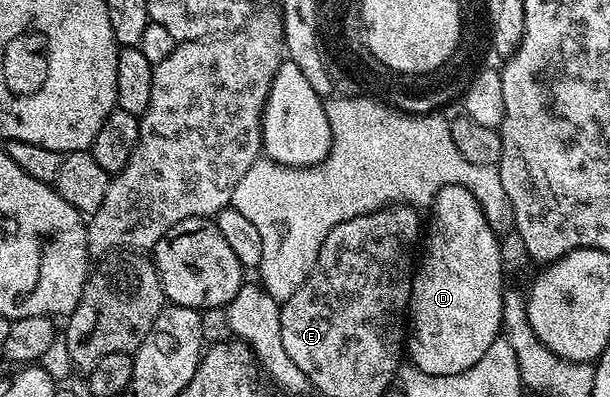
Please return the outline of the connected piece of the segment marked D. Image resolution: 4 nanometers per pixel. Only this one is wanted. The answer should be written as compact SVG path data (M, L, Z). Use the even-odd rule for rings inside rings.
M447 185L438 192L429 205L430 211L435 211L435 221L425 228L425 244L427 240L427 249L422 249L421 259L418 261L417 267L413 272L411 281L411 302L409 305L409 336L406 341L405 352L409 357L410 363L417 370L421 370L425 374L433 374L434 376L448 376L449 374L461 374L461 370L469 370L469 366L473 366L477 362L481 362L485 350L489 350L489 346L493 346L495 340L500 339L501 329L503 327L503 293L505 291L505 283L503 284L503 276L505 277L505 269L501 262L501 250L499 249L500 237L492 230L490 222L486 220L485 214L482 212L481 206L478 204L477 198L466 189L464 185Z

